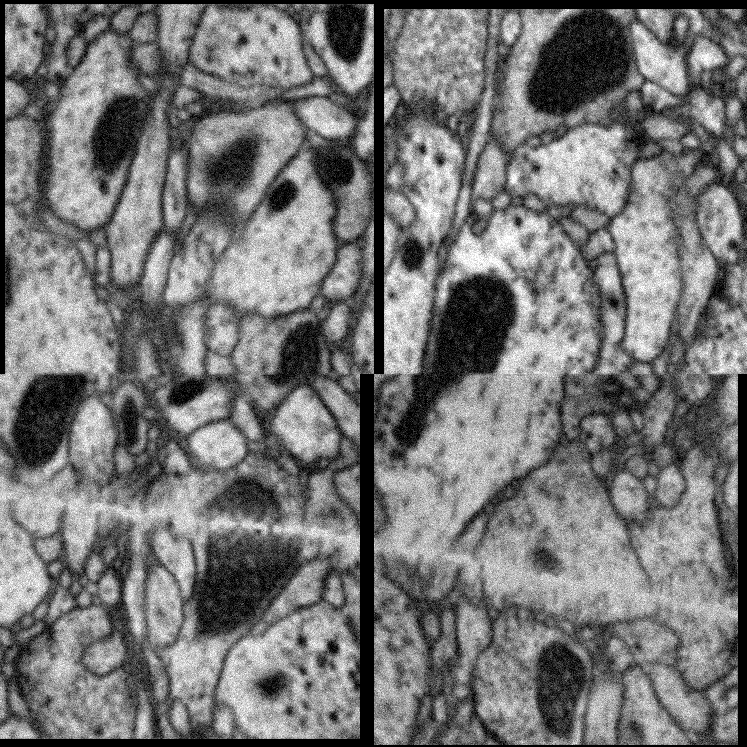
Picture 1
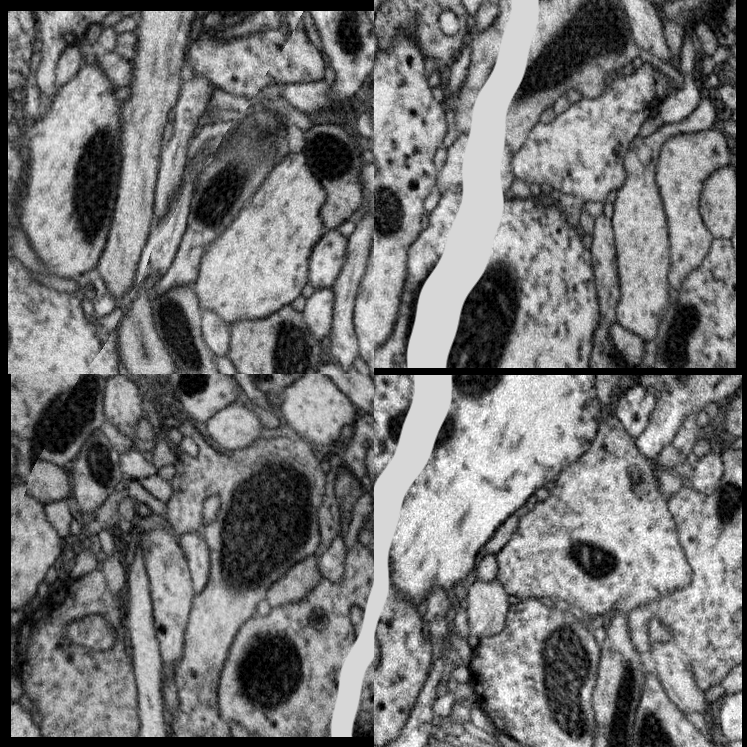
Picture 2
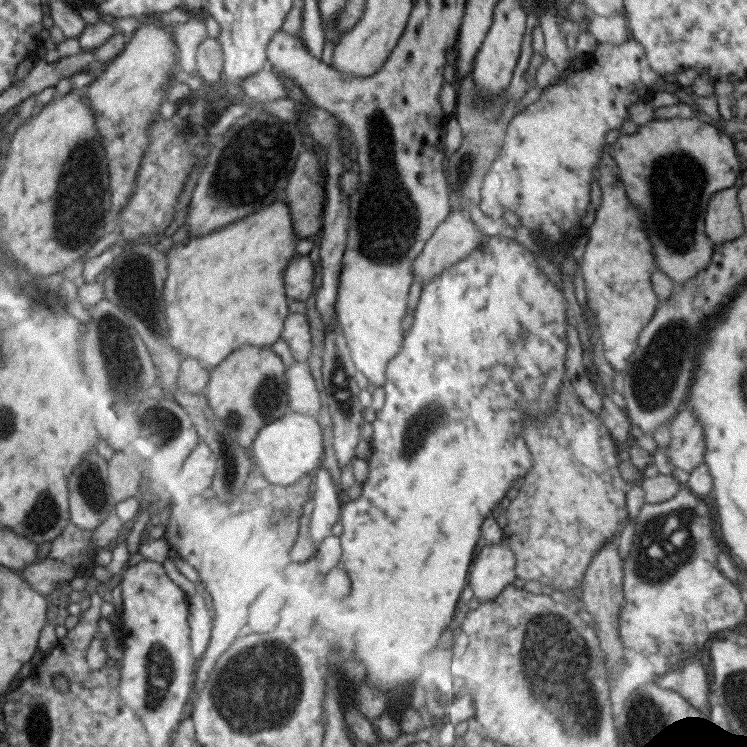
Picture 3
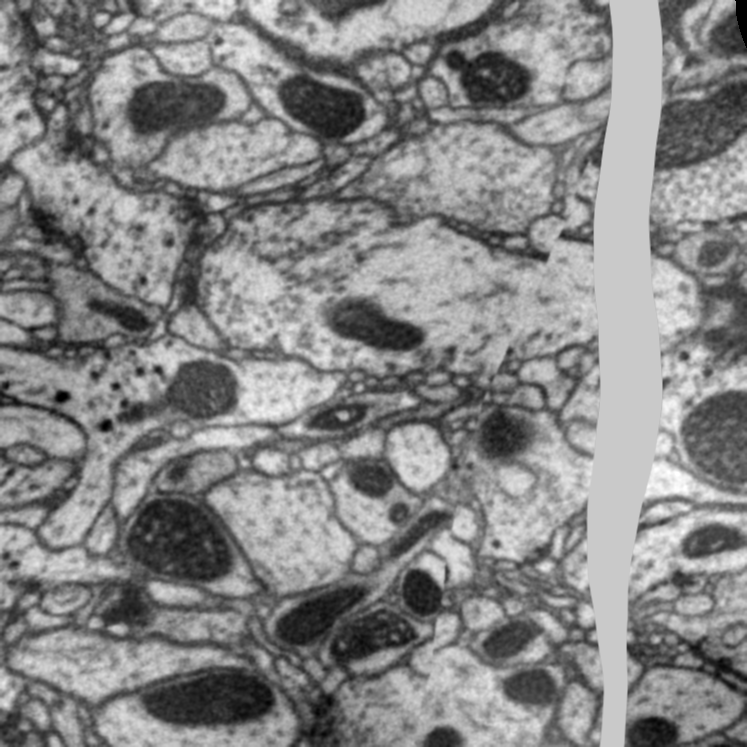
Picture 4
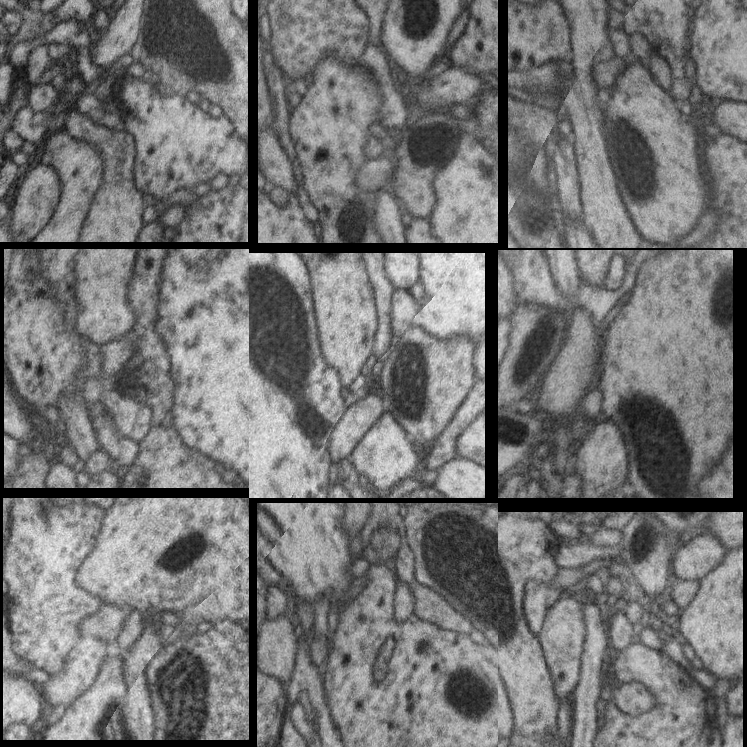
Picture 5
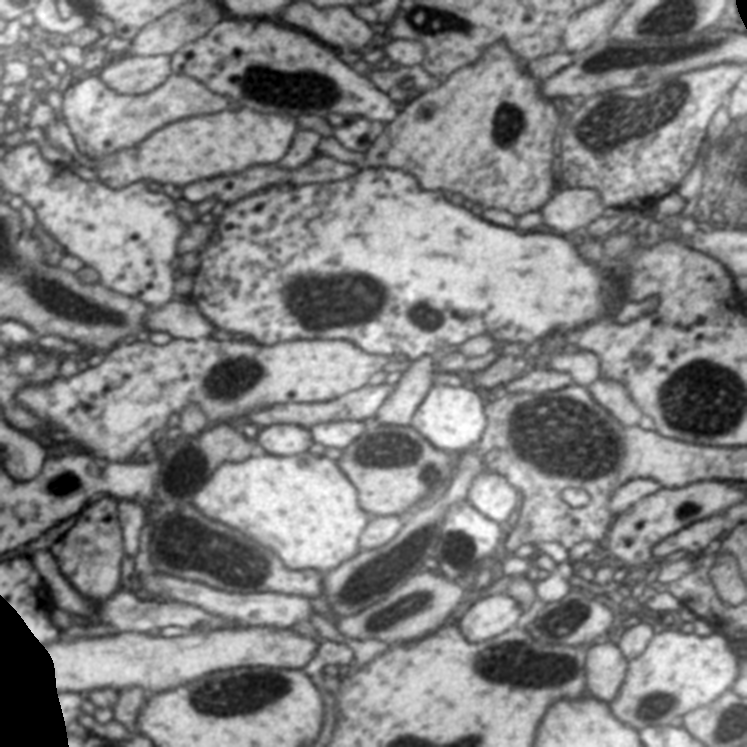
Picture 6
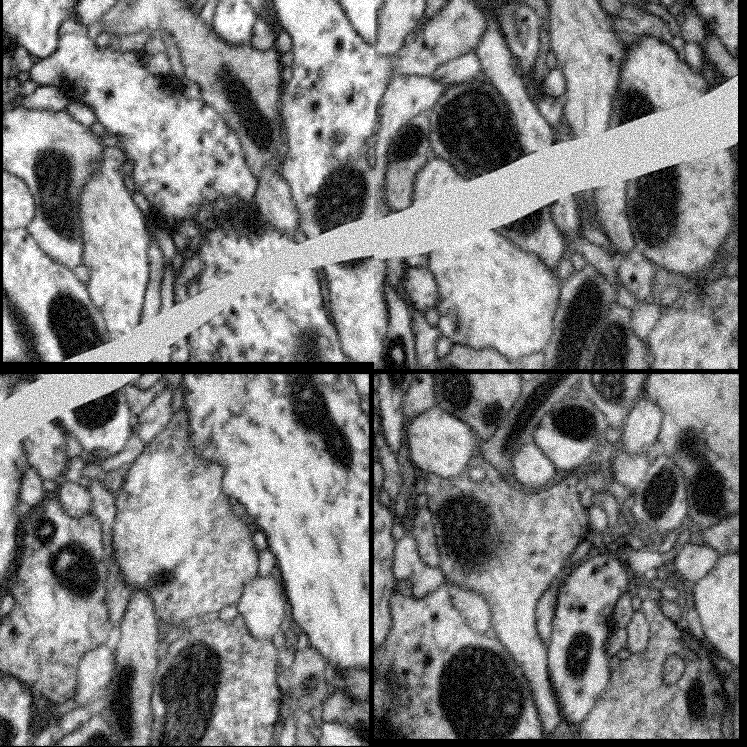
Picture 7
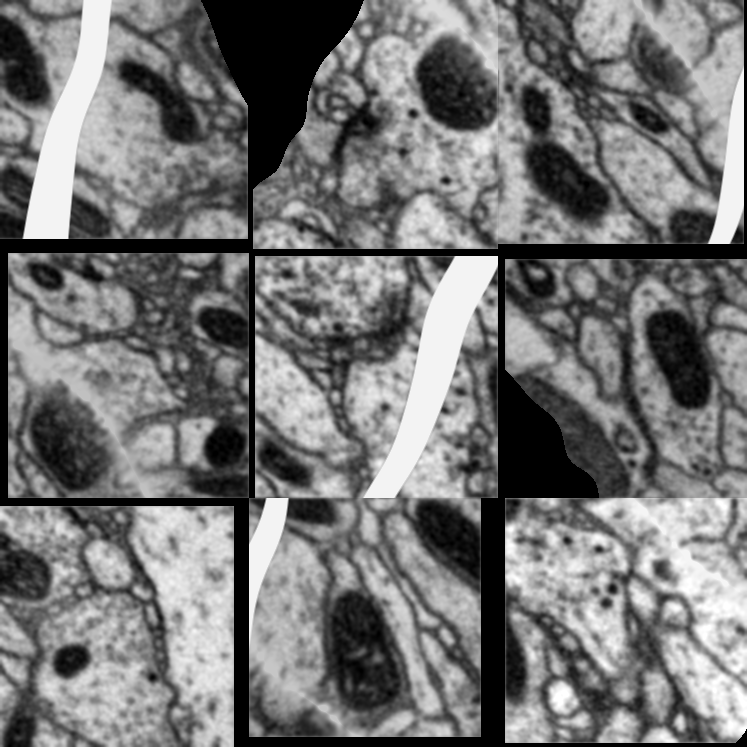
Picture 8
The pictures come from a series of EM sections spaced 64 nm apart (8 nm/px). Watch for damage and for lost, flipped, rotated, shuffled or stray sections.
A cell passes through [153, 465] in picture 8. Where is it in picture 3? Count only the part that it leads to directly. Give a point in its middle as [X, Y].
[197, 474]

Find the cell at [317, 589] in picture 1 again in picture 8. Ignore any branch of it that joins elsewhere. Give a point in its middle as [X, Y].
[14, 394]

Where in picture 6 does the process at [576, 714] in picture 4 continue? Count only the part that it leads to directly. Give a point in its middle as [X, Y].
[606, 665]

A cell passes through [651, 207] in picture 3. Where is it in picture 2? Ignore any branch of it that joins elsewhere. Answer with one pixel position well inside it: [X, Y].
[684, 163]

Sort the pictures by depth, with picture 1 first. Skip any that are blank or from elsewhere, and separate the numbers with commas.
1, 5, 2, 6, 8, 7, 4, 3

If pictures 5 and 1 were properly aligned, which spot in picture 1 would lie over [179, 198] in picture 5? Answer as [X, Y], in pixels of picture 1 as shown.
[575, 222]

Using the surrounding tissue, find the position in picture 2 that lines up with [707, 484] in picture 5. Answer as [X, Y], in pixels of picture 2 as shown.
[15, 450]

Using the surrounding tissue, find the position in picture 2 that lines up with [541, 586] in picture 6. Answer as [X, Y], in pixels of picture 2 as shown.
[136, 447]

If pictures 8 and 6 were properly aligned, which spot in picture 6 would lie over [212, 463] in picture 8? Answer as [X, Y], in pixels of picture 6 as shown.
[453, 537]

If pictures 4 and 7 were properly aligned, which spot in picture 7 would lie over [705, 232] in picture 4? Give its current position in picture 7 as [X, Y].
[288, 685]

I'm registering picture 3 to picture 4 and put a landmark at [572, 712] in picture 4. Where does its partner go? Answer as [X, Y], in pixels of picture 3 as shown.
[15, 543]

